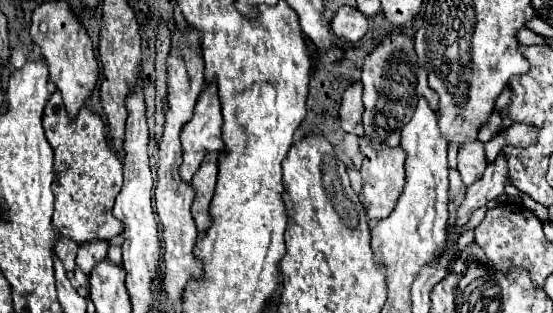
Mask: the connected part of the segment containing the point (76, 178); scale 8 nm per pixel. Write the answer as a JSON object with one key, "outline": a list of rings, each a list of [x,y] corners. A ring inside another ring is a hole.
{"outline":[[[55,91],[45,105],[43,129],[55,153],[55,229],[77,245],[89,241],[111,241],[113,237],[123,233],[123,225],[119,225],[119,221],[115,221],[113,217],[113,201],[123,185],[121,163],[115,151],[107,145],[107,127],[101,117],[83,107],[77,121],[69,121],[61,95],[59,91]]]}

